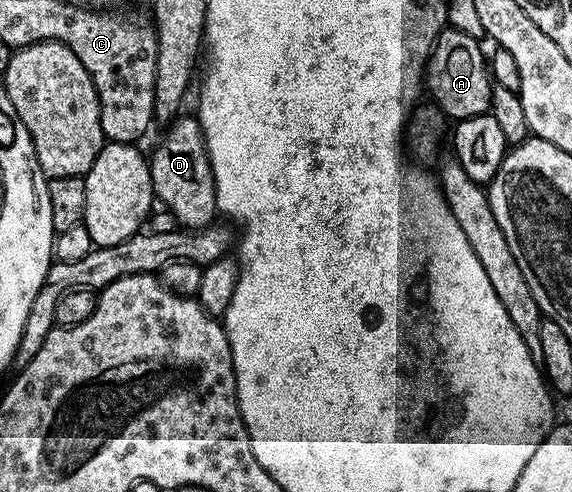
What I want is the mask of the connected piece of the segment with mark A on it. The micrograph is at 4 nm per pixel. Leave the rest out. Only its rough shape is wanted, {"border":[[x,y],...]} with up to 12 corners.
{"border":[[446,26],[424,70],[449,121],[485,115],[494,81],[481,41]]}

